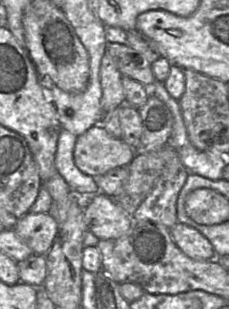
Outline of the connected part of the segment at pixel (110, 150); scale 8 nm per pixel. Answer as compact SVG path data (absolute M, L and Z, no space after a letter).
M97 124L77 137L74 163L83 173L96 178L108 171L127 167L135 150L121 138L110 136L102 124Z

